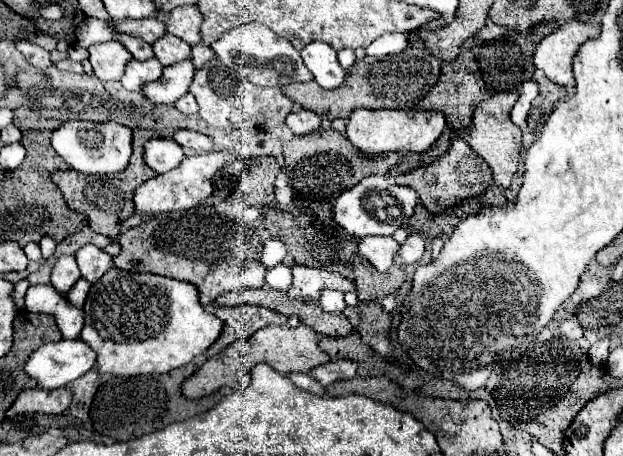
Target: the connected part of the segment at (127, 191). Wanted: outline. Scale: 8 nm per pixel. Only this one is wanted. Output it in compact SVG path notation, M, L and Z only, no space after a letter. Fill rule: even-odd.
M142 128L134 130L134 154L124 172L118 172L112 176L100 176L100 174L80 174L76 170L64 170L64 172L56 170L56 172L52 172L52 182L62 190L68 206L76 208L78 212L82 212L88 218L88 226L94 232L116 240L120 236L120 224L134 214L134 190L142 182L156 176L156 172L152 172L152 168L148 168L144 164L142 148L144 148L146 140L158 138L158 136L160 134L156 130L142 130Z

